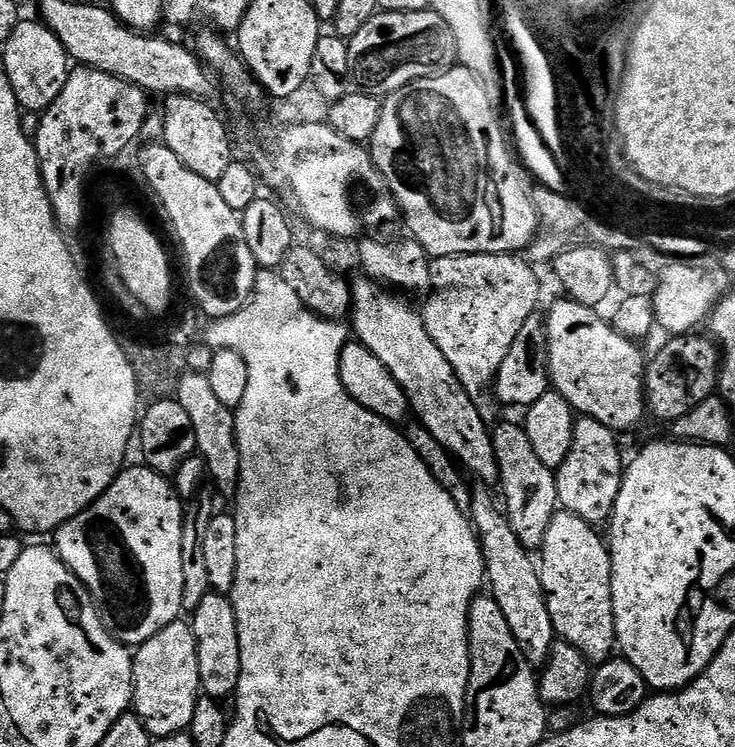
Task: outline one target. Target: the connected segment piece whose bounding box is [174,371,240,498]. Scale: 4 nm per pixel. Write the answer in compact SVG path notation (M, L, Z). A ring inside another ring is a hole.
M189 371L181 375L179 384L174 389L174 399L180 403L182 410L194 425L196 450L207 468L207 475L216 483L216 488L228 498L235 497L240 489L240 451L236 437L236 413L233 409L222 406L220 399L214 395L207 375Z

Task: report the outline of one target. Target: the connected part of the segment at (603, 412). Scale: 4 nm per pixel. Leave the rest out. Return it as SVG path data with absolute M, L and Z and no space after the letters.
M560 298L560 301L546 312L548 325L548 374L550 384L555 391L562 393L573 410L580 416L589 416L602 426L612 429L617 434L636 428L646 417L646 401L644 399L644 373L646 356L640 353L641 345L629 340L627 336L617 332L607 319L600 317L595 308L582 306L576 300Z

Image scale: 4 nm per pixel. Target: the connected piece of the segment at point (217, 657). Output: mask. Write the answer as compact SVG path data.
M208 592L195 612L191 613L190 623L198 646L198 674L203 695L224 702L227 696L229 699L235 693L238 678L242 674L238 622L231 599L219 592Z

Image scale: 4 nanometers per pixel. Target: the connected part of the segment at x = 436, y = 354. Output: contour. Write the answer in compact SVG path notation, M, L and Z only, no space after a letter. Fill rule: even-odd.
M360 278L352 284L351 331L394 374L394 382L406 394L411 415L438 440L456 464L469 477L477 476L481 485L495 485L500 471L494 458L490 424L483 420L478 406L463 388L454 366L430 338L423 315L404 300L407 299L403 295L385 285Z

